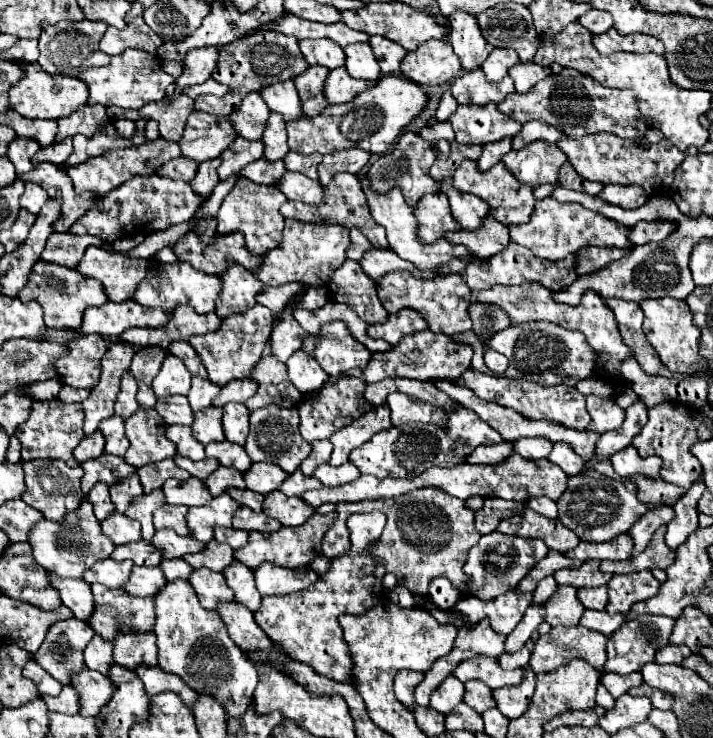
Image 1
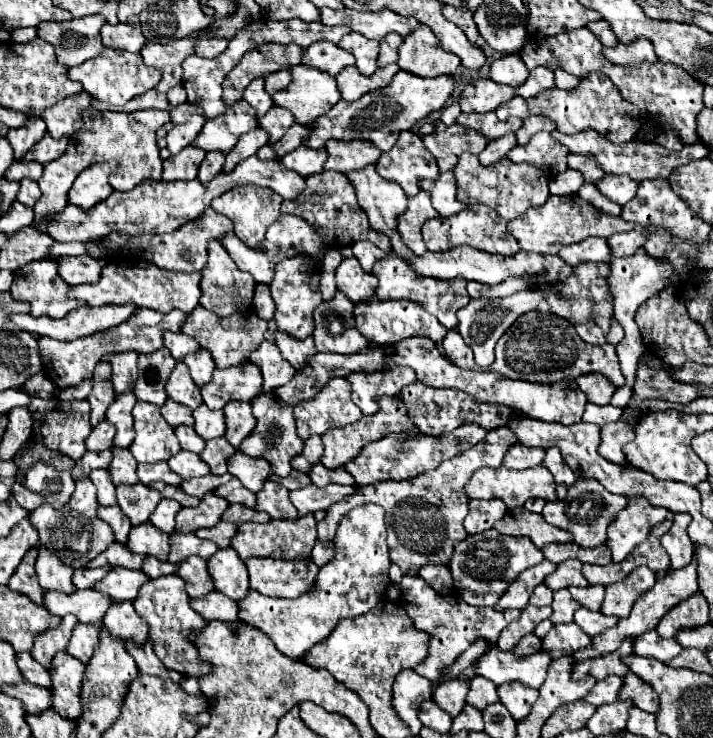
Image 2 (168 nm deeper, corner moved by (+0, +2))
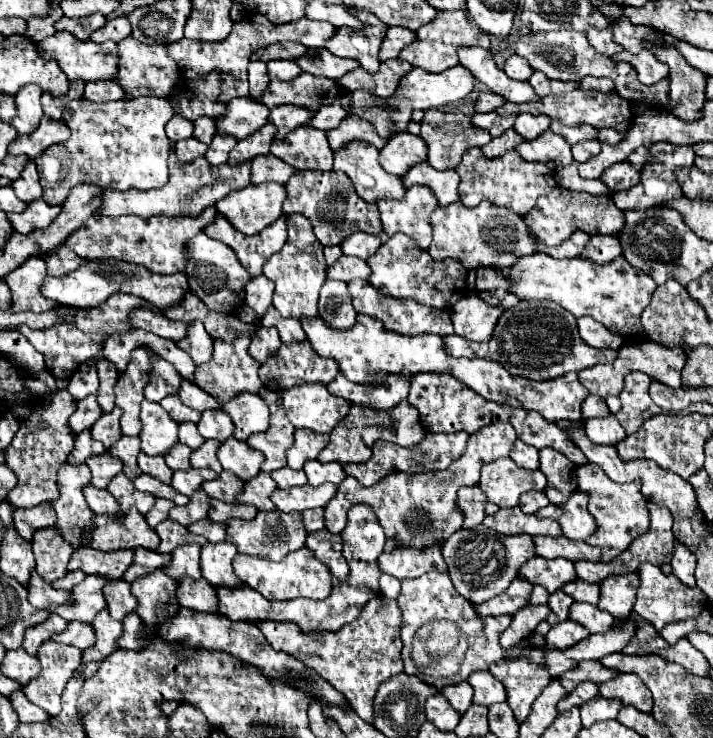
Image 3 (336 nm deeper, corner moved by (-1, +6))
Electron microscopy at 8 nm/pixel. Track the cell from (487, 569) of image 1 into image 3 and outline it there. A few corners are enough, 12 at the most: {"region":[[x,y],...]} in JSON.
{"region":[[455,531],[443,559],[479,605],[535,557],[531,535]]}

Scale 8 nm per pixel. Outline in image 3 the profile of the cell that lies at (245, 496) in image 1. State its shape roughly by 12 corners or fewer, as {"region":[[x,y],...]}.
{"region":[[223,471],[201,487],[225,503],[235,503],[243,491],[237,475]]}

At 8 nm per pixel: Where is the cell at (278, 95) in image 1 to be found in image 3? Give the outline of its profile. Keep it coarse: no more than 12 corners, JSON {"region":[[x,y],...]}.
{"region":[[269,61],[271,79],[295,79],[295,61]]}

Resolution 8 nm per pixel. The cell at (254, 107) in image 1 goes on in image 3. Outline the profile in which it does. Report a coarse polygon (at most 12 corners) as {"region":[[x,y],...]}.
{"region":[[249,63],[249,97],[259,99],[269,87],[267,67]]}

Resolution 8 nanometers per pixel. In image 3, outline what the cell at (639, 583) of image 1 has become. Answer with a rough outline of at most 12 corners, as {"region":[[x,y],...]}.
{"region":[[637,573],[601,581],[599,607],[617,619],[633,611]]}

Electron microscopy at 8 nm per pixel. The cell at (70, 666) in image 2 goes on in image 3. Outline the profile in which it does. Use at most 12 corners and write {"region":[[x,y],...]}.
{"region":[[51,639],[39,647],[41,673],[23,687],[31,703],[61,713],[61,693],[81,651]]}

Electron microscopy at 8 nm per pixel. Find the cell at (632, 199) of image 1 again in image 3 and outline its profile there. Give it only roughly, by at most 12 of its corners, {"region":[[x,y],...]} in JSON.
{"region":[[625,161],[607,167],[601,181],[613,191],[639,183],[639,173]]}

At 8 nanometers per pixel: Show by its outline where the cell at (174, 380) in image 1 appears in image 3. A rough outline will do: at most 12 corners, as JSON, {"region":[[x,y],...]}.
{"region":[[187,379],[181,383],[179,397],[199,413],[219,407],[213,395]]}

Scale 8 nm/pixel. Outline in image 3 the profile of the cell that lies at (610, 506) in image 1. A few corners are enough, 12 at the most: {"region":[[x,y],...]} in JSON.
{"region":[[585,491],[567,503],[549,503],[535,515],[561,521],[565,537],[585,541],[597,523]]}

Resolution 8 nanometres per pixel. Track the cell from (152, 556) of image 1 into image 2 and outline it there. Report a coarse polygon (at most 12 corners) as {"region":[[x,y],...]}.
{"region":[[112,543],[86,567],[140,569],[146,555]]}

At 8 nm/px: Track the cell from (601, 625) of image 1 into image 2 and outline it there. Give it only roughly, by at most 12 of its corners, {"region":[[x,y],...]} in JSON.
{"region":[[580,607],[574,623],[590,637],[614,627],[618,619]]}

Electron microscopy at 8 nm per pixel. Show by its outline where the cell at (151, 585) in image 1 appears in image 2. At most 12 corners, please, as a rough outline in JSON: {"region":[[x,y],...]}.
{"region":[[114,567],[92,589],[112,603],[132,601],[148,577]]}

